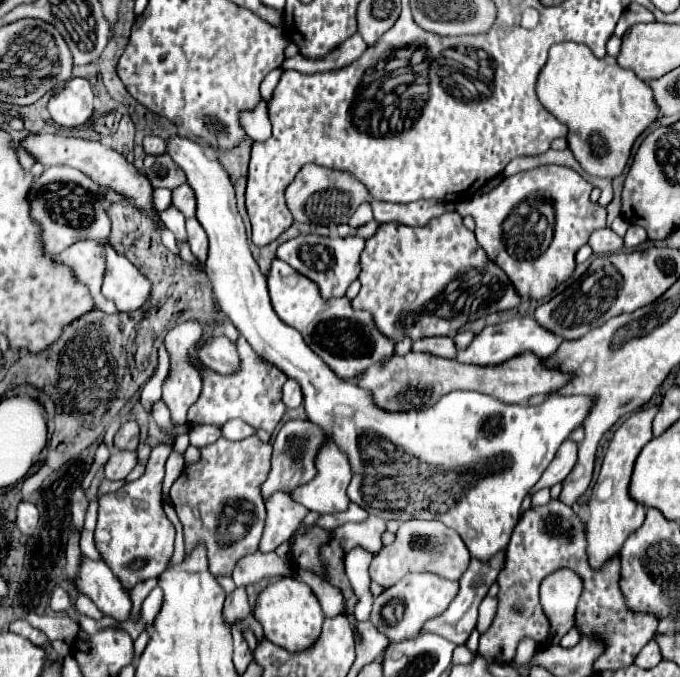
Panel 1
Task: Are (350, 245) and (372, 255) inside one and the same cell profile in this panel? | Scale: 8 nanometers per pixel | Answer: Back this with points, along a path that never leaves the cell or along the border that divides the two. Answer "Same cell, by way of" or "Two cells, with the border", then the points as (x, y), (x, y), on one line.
Two cells, with the border (358, 279), (360, 274), (360, 257), (363, 253), (363, 250), (365, 249), (366, 239)

